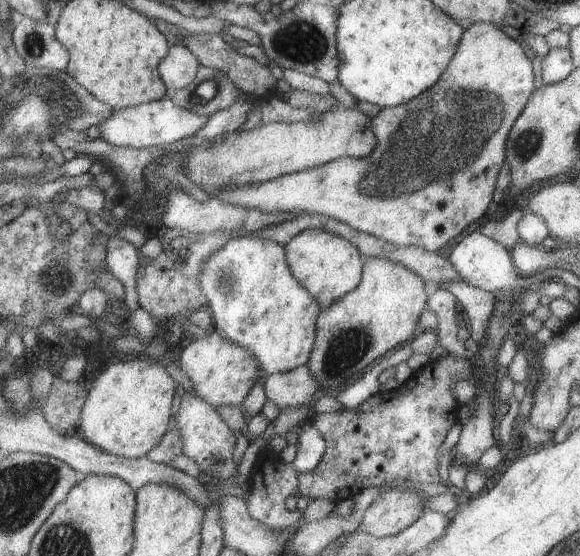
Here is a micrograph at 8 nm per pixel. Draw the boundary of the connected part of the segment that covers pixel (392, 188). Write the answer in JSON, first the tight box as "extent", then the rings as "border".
{"extent":[209,22,535,251],"border":[[[492,22],[471,23],[466,29],[462,29],[462,35],[459,39],[459,44],[456,46],[456,51],[452,54],[451,60],[447,63],[439,78],[436,78],[435,84],[431,88],[420,92],[406,103],[392,107],[383,107],[377,115],[370,118],[371,128],[377,142],[373,152],[369,156],[360,159],[353,157],[336,158],[328,163],[307,170],[281,175],[262,183],[256,183],[255,185],[227,187],[215,193],[209,193],[209,195],[220,198],[226,203],[233,203],[234,205],[248,209],[259,209],[268,213],[272,213],[273,211],[295,211],[297,214],[303,215],[322,214],[347,223],[351,228],[392,242],[397,246],[413,245],[428,251],[435,251],[446,242],[455,240],[471,222],[475,222],[477,218],[481,218],[485,214],[485,210],[489,208],[489,204],[492,203],[491,194],[493,194],[493,189],[495,188],[496,176],[505,160],[507,135],[513,122],[521,114],[529,95],[535,90],[532,60],[530,57],[531,54],[519,42],[509,38]]]}

